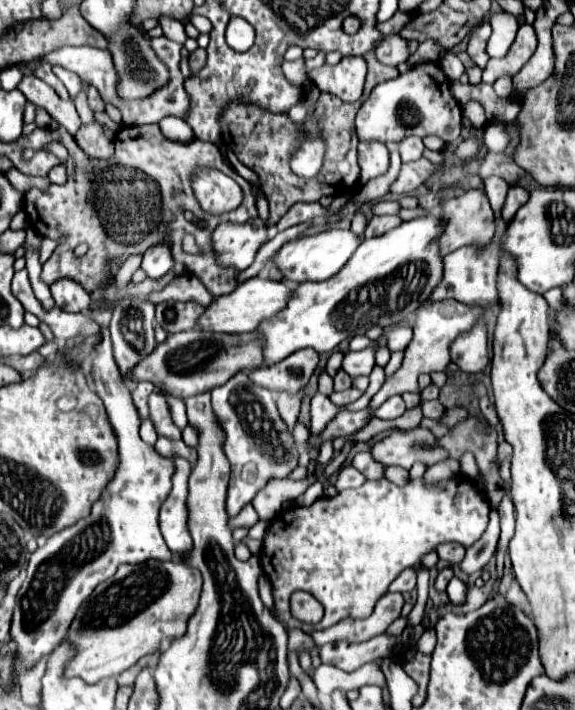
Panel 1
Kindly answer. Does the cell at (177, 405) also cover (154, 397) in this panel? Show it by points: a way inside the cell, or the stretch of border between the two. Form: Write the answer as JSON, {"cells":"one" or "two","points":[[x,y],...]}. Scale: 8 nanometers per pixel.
{"cells":"two","points":[[162,392],[166,405],[169,405],[170,419],[178,429],[183,431]]}

